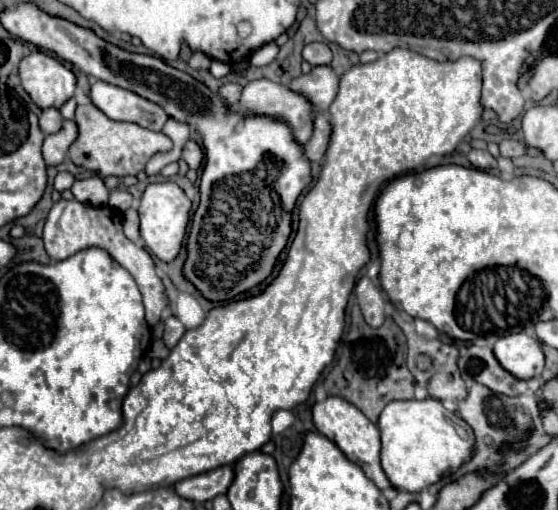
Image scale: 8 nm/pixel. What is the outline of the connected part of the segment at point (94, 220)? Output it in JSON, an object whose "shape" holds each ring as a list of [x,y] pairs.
{"shape":[[[59,200],[57,204],[53,204],[53,208],[49,210],[49,216],[45,220],[43,226],[43,242],[45,242],[45,250],[53,260],[65,260],[71,254],[89,248],[89,246],[99,246],[105,248],[111,258],[121,264],[137,282],[141,296],[143,296],[143,306],[145,306],[145,318],[147,322],[153,326],[159,322],[163,308],[167,306],[167,298],[163,292],[163,284],[155,274],[155,264],[151,260],[151,256],[135,246],[131,240],[125,238],[123,234],[123,226],[121,226],[121,214],[109,206],[89,206],[77,200]]]}

